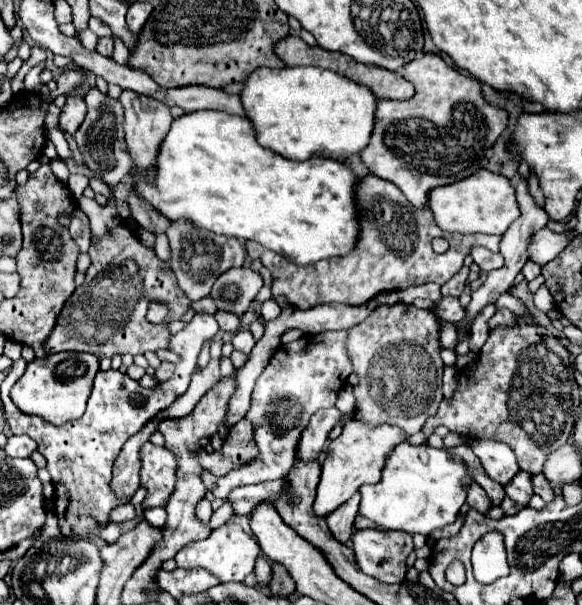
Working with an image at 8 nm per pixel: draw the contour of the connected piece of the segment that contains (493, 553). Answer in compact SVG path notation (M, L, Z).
M499 533L483 535L473 547L473 575L479 583L493 583L509 573L503 537Z

